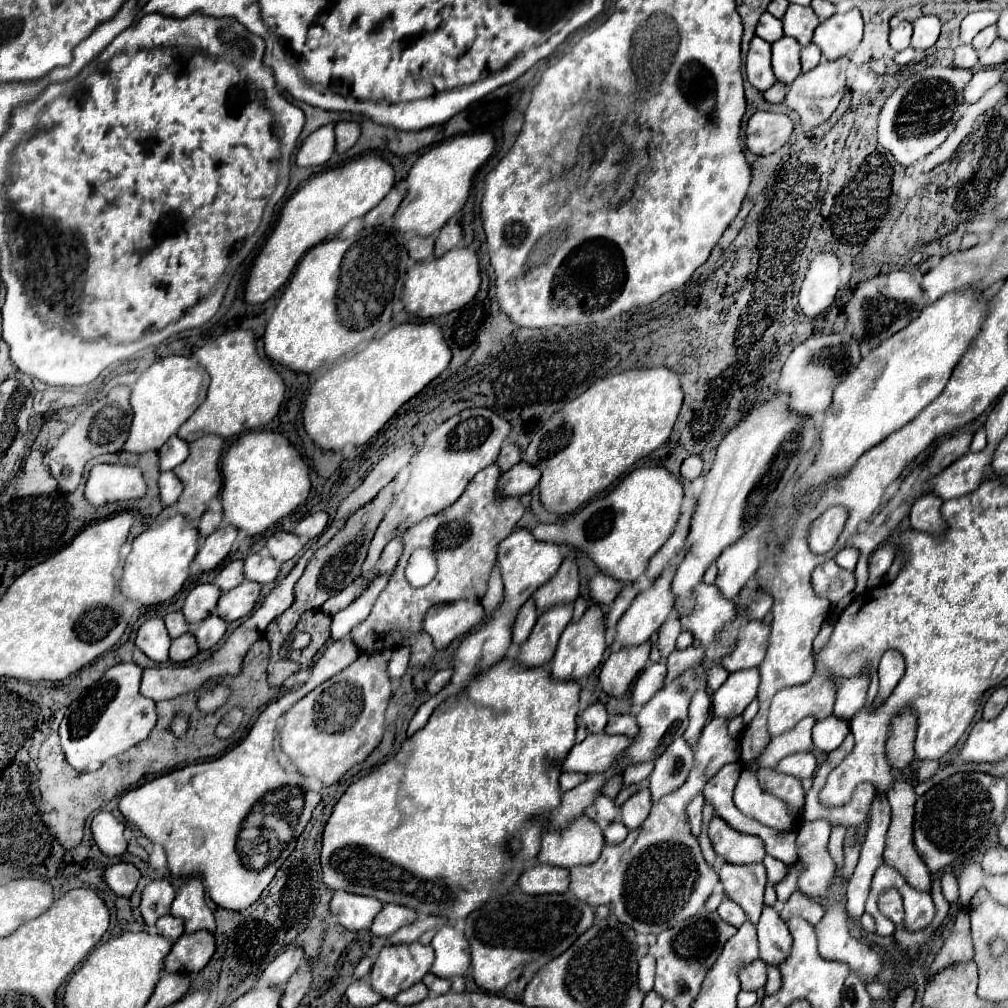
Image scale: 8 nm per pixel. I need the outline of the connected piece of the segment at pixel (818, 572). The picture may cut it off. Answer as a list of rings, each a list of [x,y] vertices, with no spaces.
[[[829,560],[823,566],[815,568],[815,572],[813,572],[813,588],[815,588],[815,592],[819,592],[819,596],[825,596],[833,604],[837,604],[843,596],[853,592],[853,588],[855,588],[855,572],[843,570],[833,560]]]

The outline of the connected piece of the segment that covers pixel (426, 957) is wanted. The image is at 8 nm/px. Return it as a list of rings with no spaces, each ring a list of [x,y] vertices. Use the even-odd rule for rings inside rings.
[[[419,942],[385,946],[369,974],[371,988],[393,1000],[401,990],[421,982],[433,964],[433,948]]]

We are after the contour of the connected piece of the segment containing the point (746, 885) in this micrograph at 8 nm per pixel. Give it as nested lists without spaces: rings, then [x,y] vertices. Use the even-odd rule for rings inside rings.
[[[723,864],[719,868],[719,878],[725,888],[727,898],[737,902],[745,912],[747,918],[757,924],[761,910],[763,910],[763,892],[767,886],[767,872],[763,864]]]

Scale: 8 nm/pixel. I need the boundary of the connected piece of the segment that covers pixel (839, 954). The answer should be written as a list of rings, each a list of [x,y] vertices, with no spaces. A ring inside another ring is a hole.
[[[833,902],[825,910],[825,916],[819,920],[819,924],[815,924],[815,932],[819,938],[819,954],[823,958],[847,962],[849,968],[857,972],[865,982],[879,974],[879,954],[849,934],[845,906],[841,902]]]

